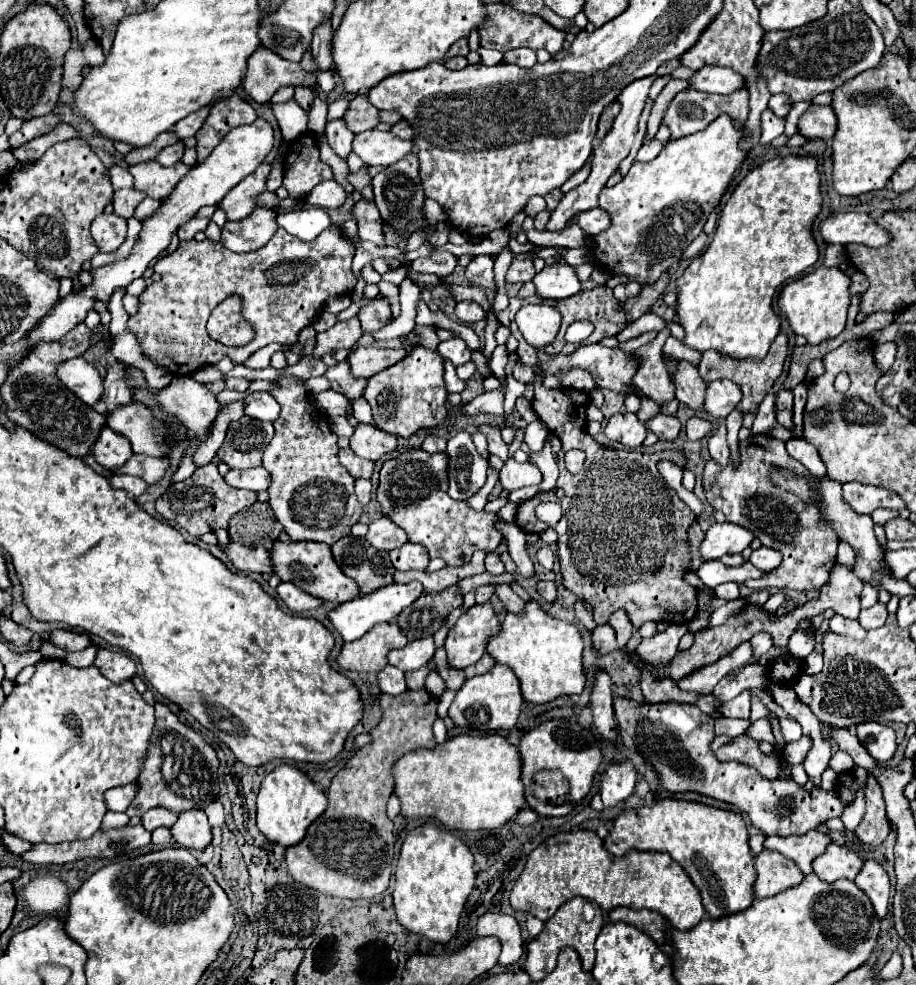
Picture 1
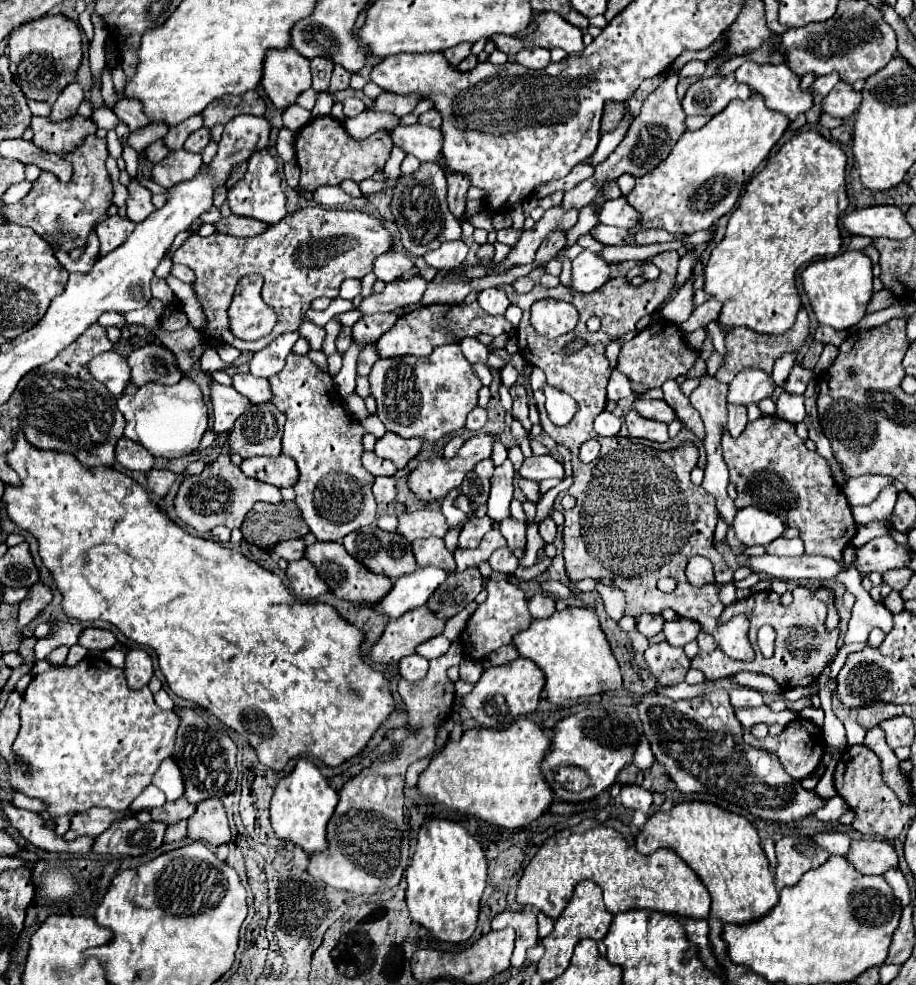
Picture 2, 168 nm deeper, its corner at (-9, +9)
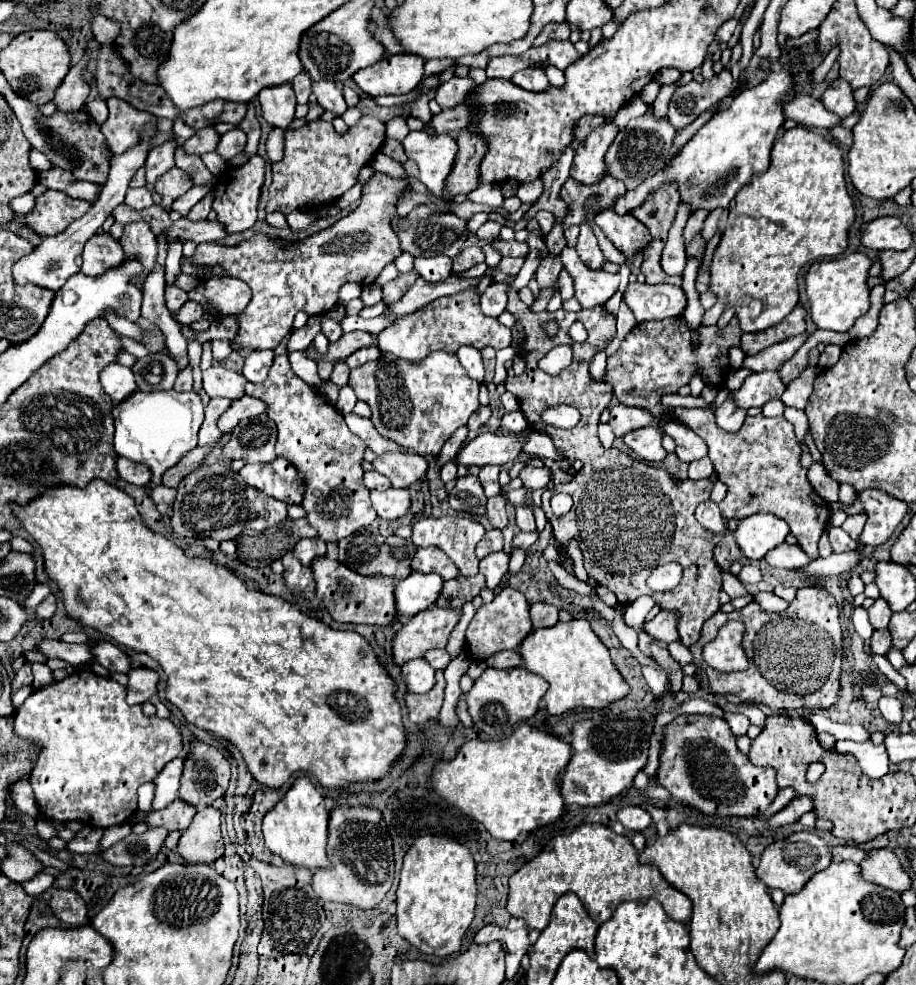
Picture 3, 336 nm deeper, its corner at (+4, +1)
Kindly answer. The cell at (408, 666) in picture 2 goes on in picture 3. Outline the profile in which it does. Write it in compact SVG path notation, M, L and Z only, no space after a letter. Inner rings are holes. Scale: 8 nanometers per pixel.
M411 659L401 667L401 677L411 693L425 693L435 683L435 669L423 659Z

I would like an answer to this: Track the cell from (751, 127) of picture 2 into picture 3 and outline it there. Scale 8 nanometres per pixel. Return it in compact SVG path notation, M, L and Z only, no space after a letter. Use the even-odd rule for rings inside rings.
M789 67L773 69L767 79L755 87L743 89L733 105L727 111L713 115L679 151L671 157L671 161L649 177L641 187L627 191L625 207L631 213L633 209L641 207L643 201L663 185L675 185L681 197L681 203L689 207L689 211L707 209L715 211L717 207L727 209L729 203L735 199L737 191L751 183L755 175L761 175L769 167L769 153L773 147L773 139L777 129L783 123L781 107L777 99L789 95L793 89Z

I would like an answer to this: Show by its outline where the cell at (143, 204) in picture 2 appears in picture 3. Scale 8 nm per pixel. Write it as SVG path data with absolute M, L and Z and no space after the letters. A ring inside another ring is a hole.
M143 221L127 223L123 237L121 237L121 245L123 245L127 257L139 257L145 267L143 275L135 279L135 283L141 287L145 275L151 271L151 267L157 259L157 241L155 241L153 231L149 229L149 223L143 223Z

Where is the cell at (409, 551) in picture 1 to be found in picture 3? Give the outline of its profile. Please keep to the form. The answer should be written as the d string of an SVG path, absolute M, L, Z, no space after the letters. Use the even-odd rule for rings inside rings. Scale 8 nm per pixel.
M437 547L417 549L413 555L413 561L411 561L411 569L421 571L421 573L437 573L445 581L459 575L459 569L455 567L455 563Z

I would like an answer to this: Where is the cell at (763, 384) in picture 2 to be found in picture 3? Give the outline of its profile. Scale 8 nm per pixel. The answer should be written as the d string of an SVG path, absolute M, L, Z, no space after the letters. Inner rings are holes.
M765 371L765 373L751 373L737 391L731 391L729 397L737 407L749 409L749 407L761 407L773 399L781 399L783 391L785 385L781 383L779 373Z

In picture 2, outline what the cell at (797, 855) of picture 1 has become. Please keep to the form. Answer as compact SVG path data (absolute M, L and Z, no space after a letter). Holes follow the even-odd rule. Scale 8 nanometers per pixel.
M834 831L834 833L820 833L820 835L814 835L814 841L824 847L826 851L830 853L838 853L838 855L846 855L850 851L850 835L848 833L840 833L840 831Z

